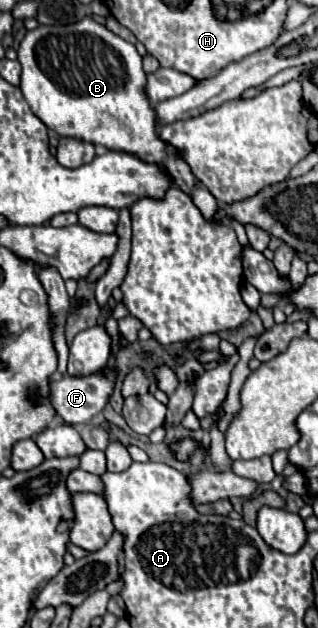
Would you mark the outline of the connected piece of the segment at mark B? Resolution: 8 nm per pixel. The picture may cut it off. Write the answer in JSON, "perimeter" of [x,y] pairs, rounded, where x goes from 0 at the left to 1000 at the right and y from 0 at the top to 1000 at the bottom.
{"perimeter":[[[261,29],[248,35],[211,38],[211,41],[123,41],[110,48],[91,48],[79,61],[60,70],[53,80],[53,96],[66,99],[66,146],[97,169],[104,182],[154,204],[173,207],[186,217],[217,217],[217,220],[248,220],[286,229],[330,232],[343,239],[387,239],[406,245],[437,248],[456,258],[487,258],[506,261],[550,290],[563,290],[563,299],[594,309],[613,322],[613,328],[632,334],[632,341],[651,350],[664,347],[664,334],[676,334],[676,315],[638,303],[638,296],[613,287],[601,271],[588,271],[588,261],[550,239],[525,245],[525,232],[500,226],[494,217],[494,201],[487,201],[487,175],[475,162],[462,162],[462,150],[450,150],[450,131],[456,115],[443,105],[443,89],[425,80],[418,70],[393,67],[368,54],[343,51],[330,41],[305,38],[292,29]]]}

